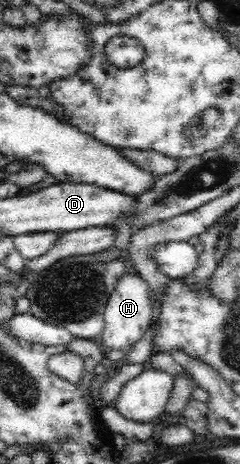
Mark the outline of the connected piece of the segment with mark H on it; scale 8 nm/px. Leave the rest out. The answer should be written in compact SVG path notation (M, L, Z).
M136 271L126 272L116 281L115 290L108 296L107 306L104 307L103 313L105 326L101 334L102 343L106 345L106 349L128 351L132 346L144 344L143 334L152 319L153 302L150 297L148 282L144 281Z

